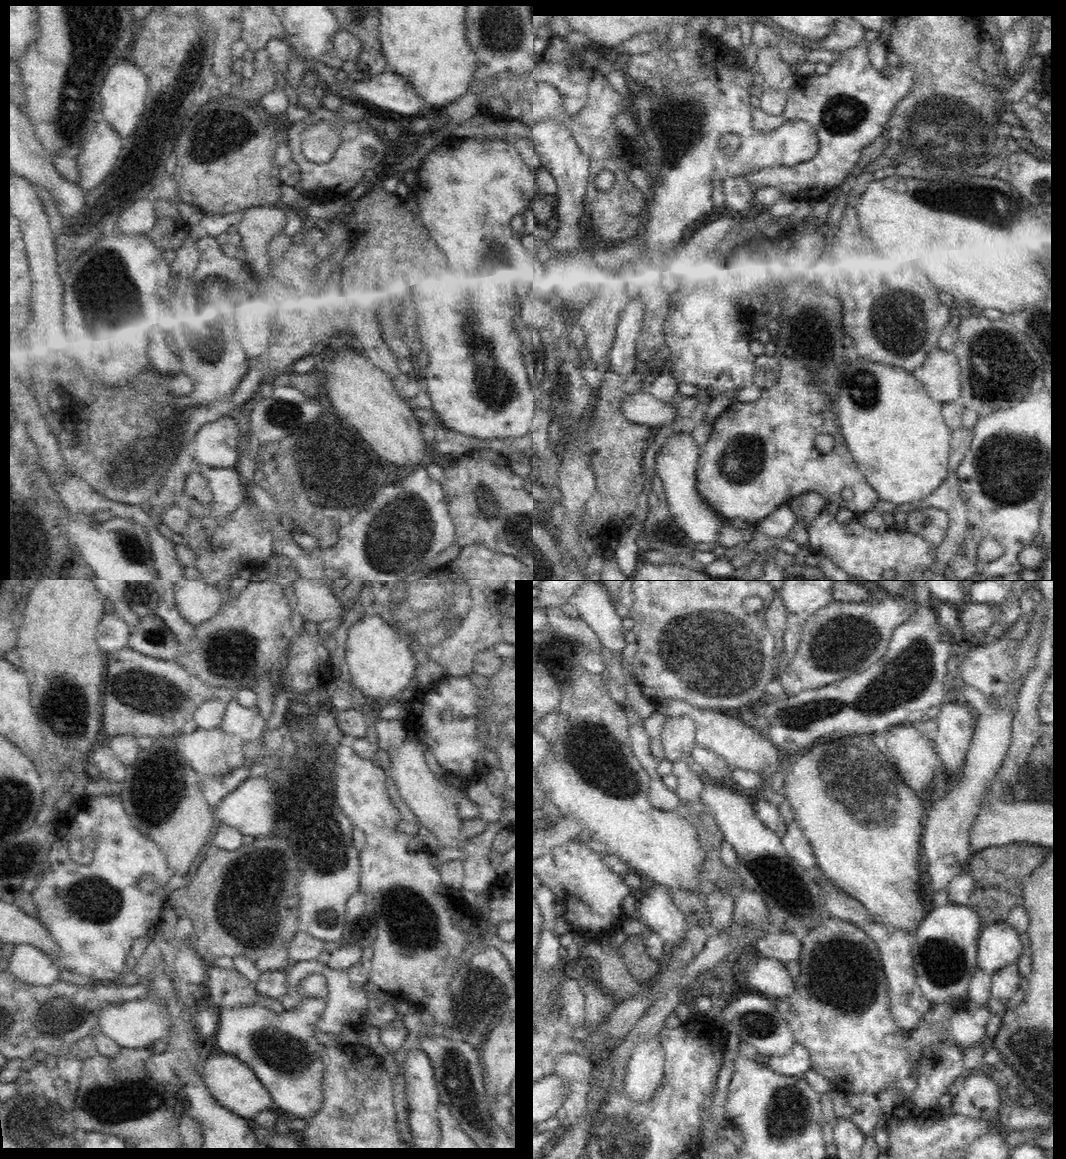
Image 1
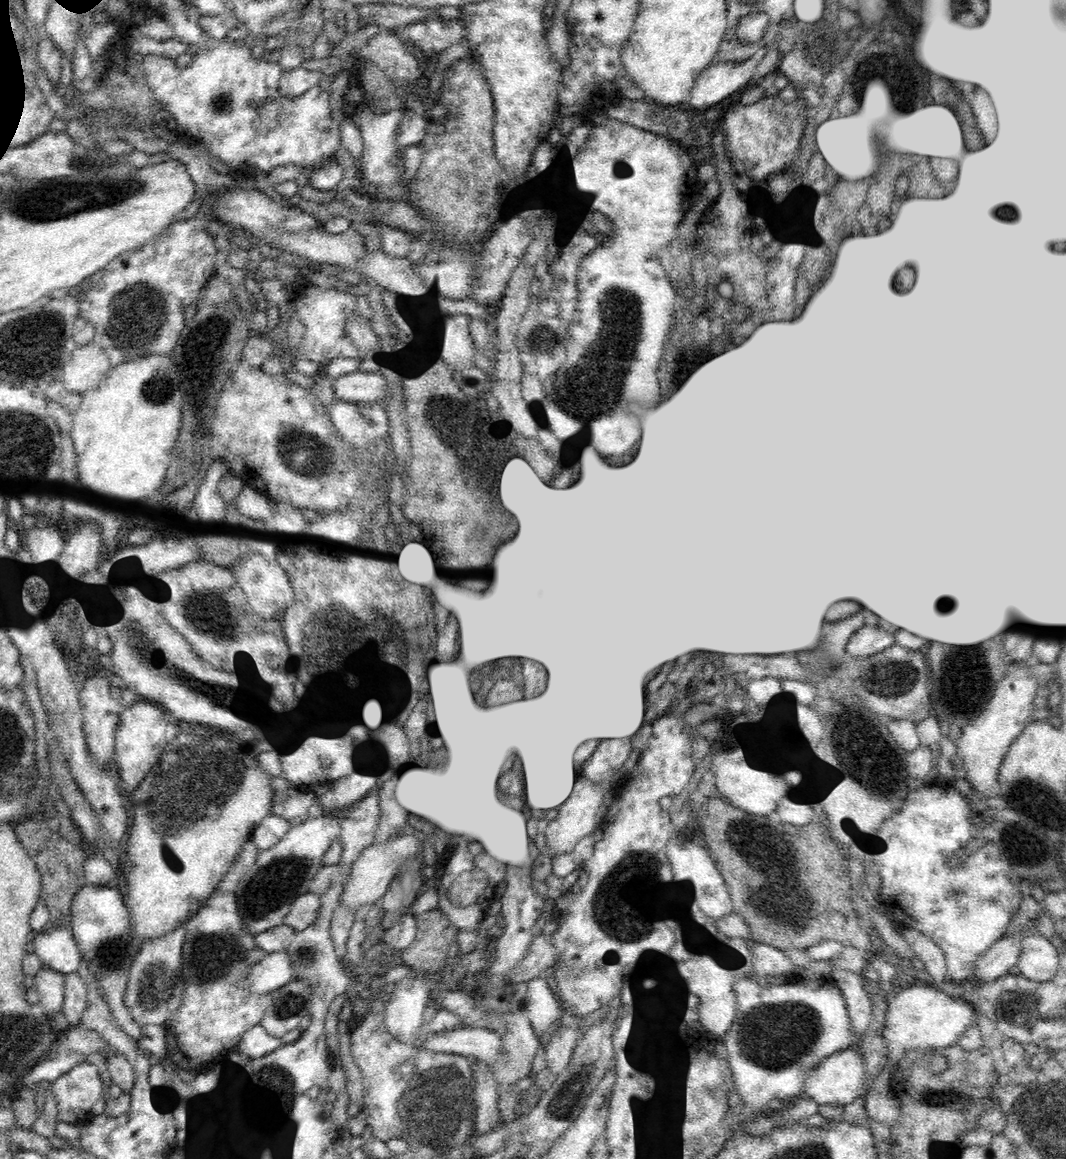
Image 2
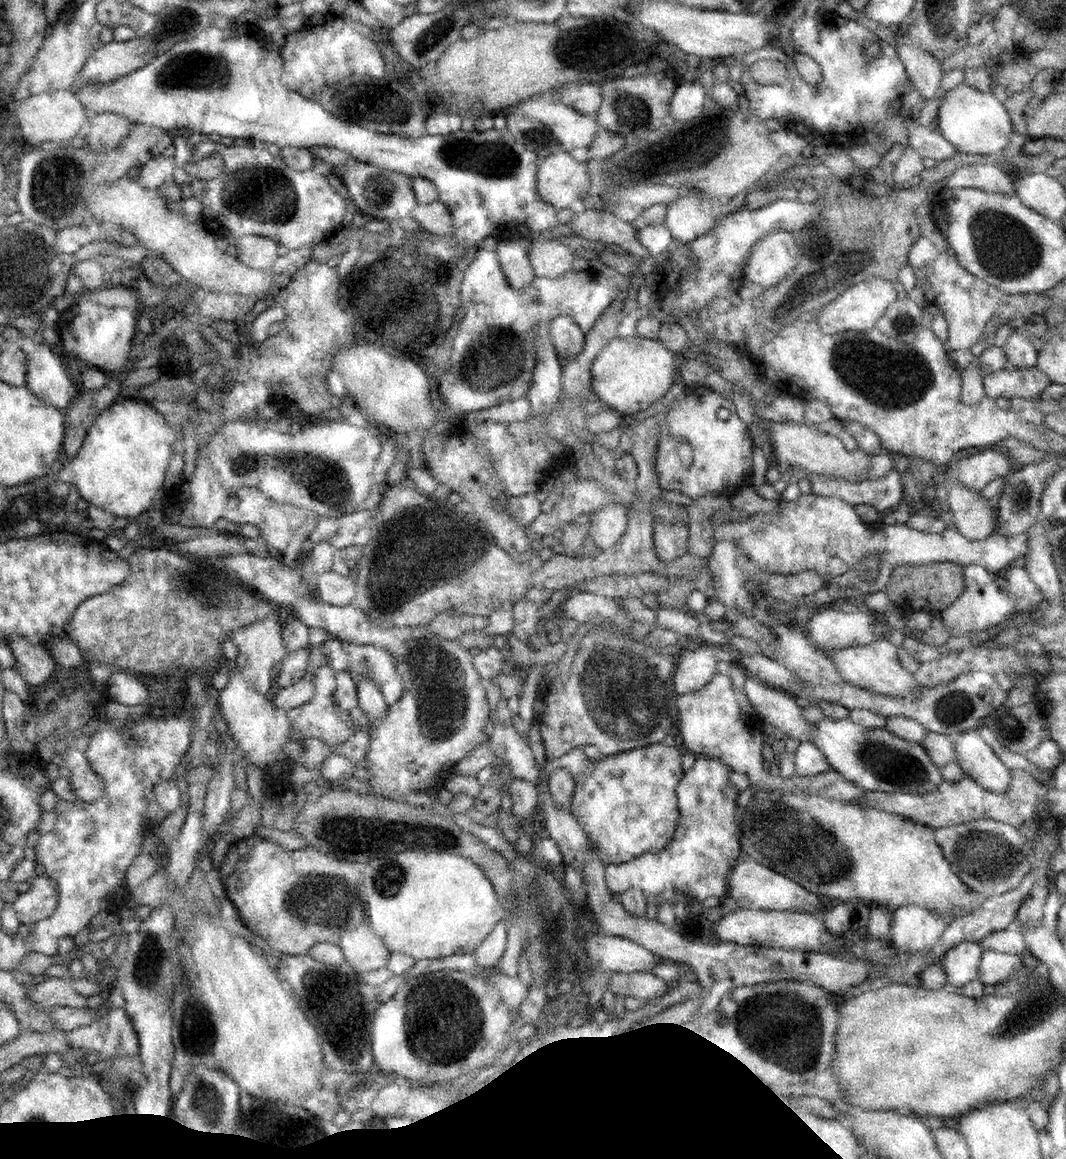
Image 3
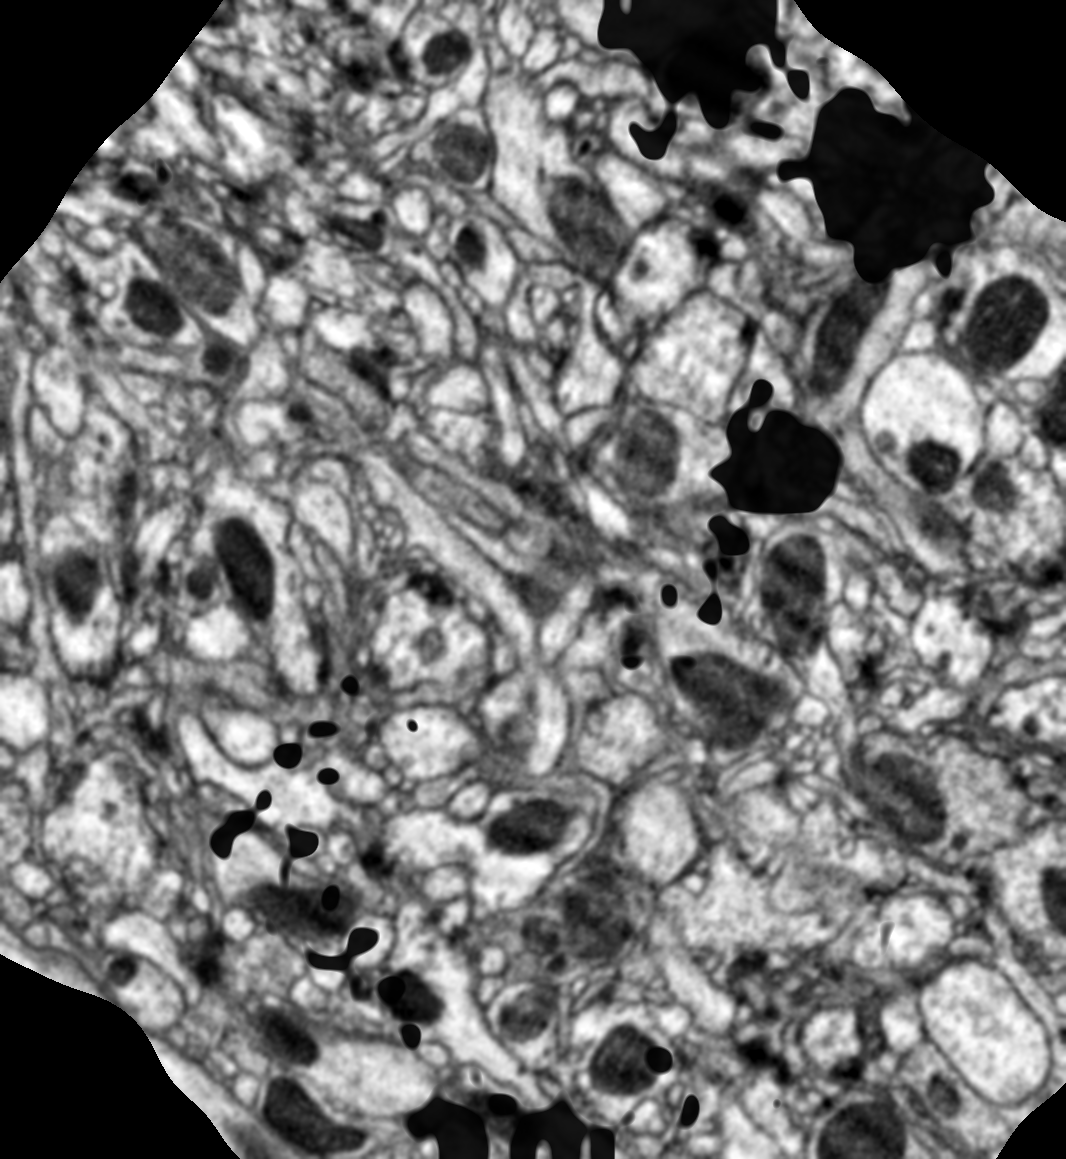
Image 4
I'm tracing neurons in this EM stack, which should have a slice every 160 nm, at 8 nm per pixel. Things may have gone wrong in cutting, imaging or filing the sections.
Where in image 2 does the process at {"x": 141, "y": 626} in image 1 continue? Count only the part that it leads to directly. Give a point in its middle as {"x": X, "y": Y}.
{"x": 871, "y": 639}

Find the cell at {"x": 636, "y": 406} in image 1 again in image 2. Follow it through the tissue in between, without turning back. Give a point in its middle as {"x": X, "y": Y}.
{"x": 360, "y": 386}

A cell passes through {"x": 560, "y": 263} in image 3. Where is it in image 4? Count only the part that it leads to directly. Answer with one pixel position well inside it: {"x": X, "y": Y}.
{"x": 446, "y": 883}

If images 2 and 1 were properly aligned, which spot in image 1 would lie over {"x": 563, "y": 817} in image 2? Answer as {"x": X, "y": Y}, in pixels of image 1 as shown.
{"x": 471, "y": 826}

